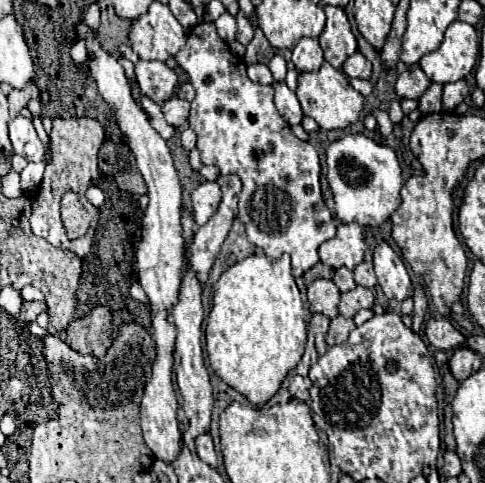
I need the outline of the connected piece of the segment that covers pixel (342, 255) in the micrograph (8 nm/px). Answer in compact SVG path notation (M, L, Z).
M339 223L337 235L319 247L321 263L333 269L337 267L355 269L355 265L363 261L363 255L365 255L365 239L363 227L359 223Z

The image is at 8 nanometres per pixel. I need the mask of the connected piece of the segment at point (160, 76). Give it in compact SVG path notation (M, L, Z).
M135 61L135 79L143 95L155 103L163 103L177 85L177 75L163 61Z

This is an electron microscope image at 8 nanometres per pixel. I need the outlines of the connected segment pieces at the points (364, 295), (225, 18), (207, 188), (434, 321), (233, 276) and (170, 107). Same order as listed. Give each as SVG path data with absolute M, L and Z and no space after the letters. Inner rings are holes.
M355 287L347 293L341 295L341 303L339 303L339 313L343 317L353 317L359 309L371 309L373 305L373 291L367 287Z
M223 13L217 21L215 21L215 27L217 27L217 33L223 41L231 43L235 39L235 33L237 33L237 23L235 23L235 17L229 15L229 13Z
M205 181L193 191L191 203L197 225L205 225L209 221L209 217L217 211L219 201L221 201L221 189L215 181Z
M431 317L425 323L425 335L435 349L443 351L457 349L465 343L465 337L445 317Z
M249 255L231 265L211 289L213 301L205 339L211 369L253 405L263 407L281 387L283 379L303 357L307 343L307 315L301 293L291 275L289 255L271 259Z
M171 97L171 99L167 99L167 101L161 105L161 109L163 109L165 121L167 121L169 125L173 125L173 127L181 127L181 125L187 121L187 117L189 117L189 101L185 101L185 99L181 99L181 97Z

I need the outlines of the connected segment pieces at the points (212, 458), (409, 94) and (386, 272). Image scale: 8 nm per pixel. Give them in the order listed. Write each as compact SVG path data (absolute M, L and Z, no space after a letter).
M203 433L195 439L195 451L205 463L217 467L217 455L215 455L213 439L211 439L209 433Z
M411 65L409 69L405 69L399 75L399 79L395 83L395 91L397 91L397 95L401 99L403 97L405 99L419 99L427 91L429 85L431 85L431 81L425 77L421 67L419 65Z
M379 241L373 249L373 265L377 281L389 299L403 301L411 297L411 279L401 255L387 243Z

